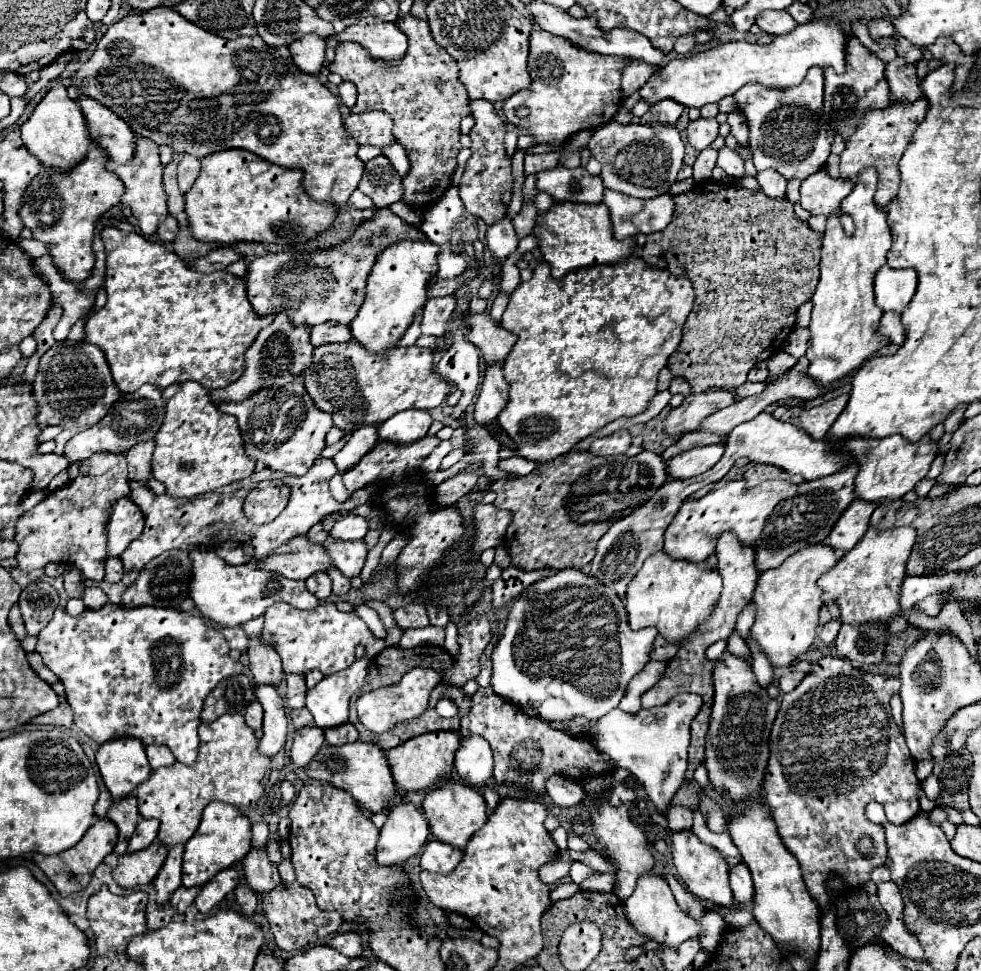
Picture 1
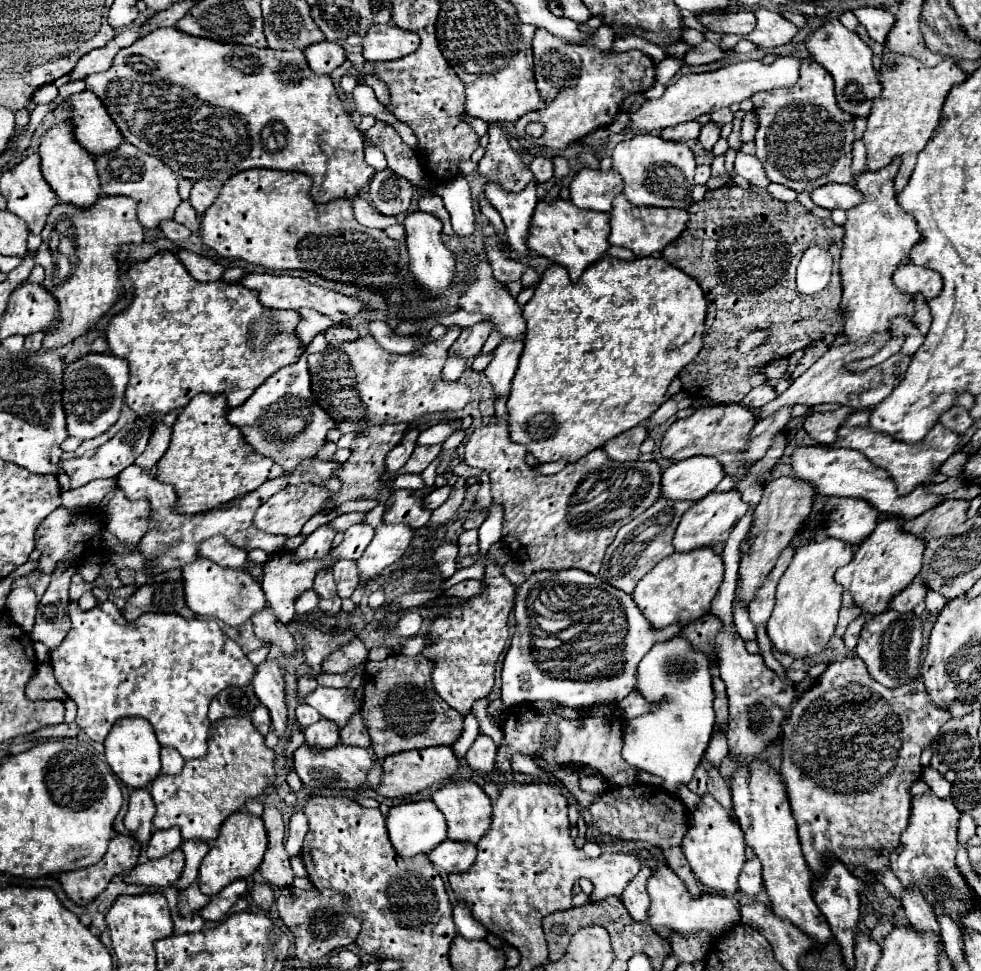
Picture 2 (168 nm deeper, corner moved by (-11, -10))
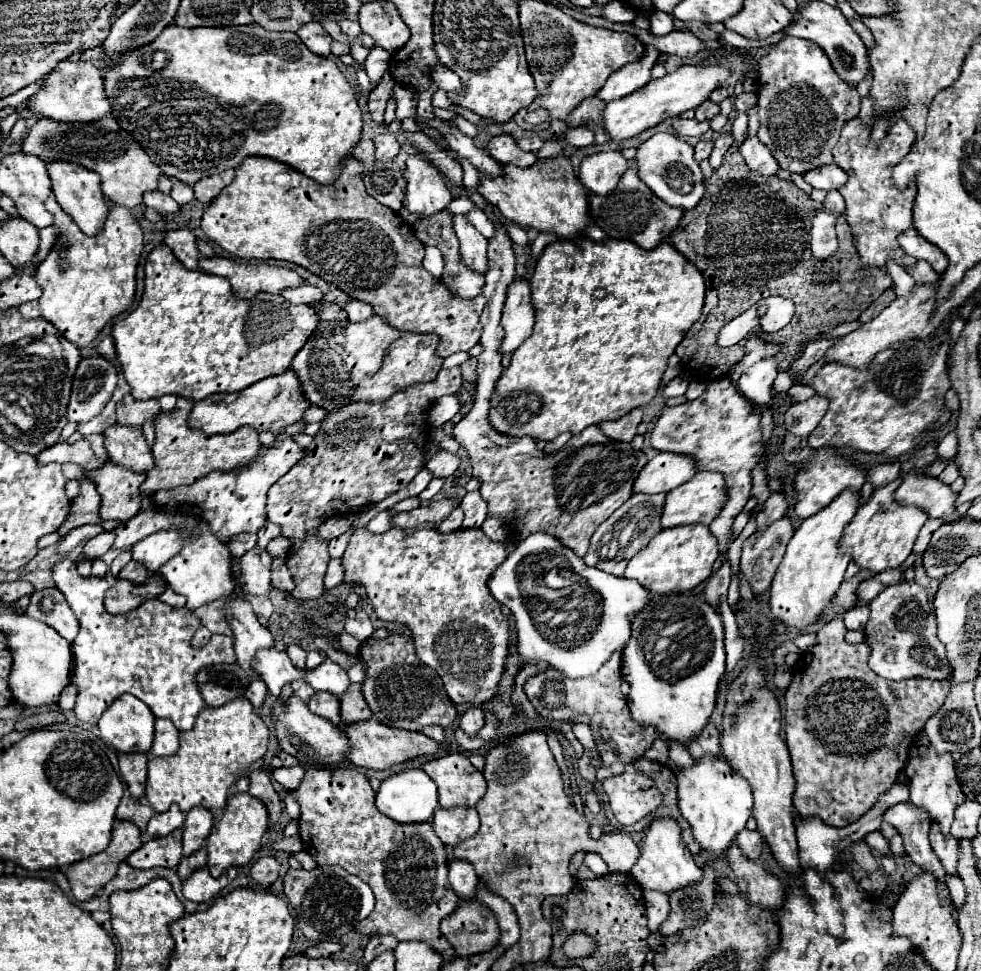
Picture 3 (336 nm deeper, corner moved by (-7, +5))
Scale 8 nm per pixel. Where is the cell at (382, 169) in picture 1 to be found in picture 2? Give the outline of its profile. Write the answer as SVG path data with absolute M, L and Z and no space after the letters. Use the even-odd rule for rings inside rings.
M392 170L376 172L370 182L370 194L374 208L384 216L404 214L412 202L414 188L402 176L396 176Z

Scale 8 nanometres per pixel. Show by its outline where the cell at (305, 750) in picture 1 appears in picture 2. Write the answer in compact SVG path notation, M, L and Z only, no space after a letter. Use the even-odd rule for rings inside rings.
M320 720L304 730L306 744L314 748L332 748L340 742L340 728L330 720Z

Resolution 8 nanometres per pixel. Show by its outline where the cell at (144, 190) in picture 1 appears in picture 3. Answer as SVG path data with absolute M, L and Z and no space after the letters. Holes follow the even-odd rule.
M112 115L92 123L58 123L52 119L40 119L24 139L22 151L38 155L44 161L66 159L96 171L102 177L102 193L112 203L120 203L128 209L142 205L142 195L146 191L156 191L158 181L164 175L160 173L160 167L150 161L148 153L144 153L144 149L140 149L140 145L130 137L130 133L120 129Z

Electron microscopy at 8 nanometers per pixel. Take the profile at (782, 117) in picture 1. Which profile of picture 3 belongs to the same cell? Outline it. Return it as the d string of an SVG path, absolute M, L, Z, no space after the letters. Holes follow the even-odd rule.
M784 37L774 51L758 61L758 139L776 157L780 169L808 173L834 163L832 147L842 127L860 111L856 87L846 85L830 65L826 53L812 41ZM850 99L850 101L848 101Z

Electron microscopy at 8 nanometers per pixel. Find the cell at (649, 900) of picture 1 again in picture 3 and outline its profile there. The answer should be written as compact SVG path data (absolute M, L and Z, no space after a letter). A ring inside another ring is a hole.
M670 819L652 821L652 825L648 827L648 831L642 839L642 855L630 873L632 873L632 877L636 877L636 881L644 889L654 889L654 891L660 891L666 895L670 895L678 889L692 887L692 885L700 883L704 877L702 869L694 863L688 847L680 839L680 827L676 825L676 821L670 821Z

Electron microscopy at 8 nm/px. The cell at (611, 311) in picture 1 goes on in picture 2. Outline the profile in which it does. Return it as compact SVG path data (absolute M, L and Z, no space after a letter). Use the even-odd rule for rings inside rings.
M604 256L602 260L594 262L592 266L596 268L588 268L578 282L572 282L566 268L560 264L550 264L546 268L546 272L542 274L542 280L538 282L532 300L522 308L522 316L528 324L526 330L526 346L516 370L516 376L512 378L512 392L508 398L508 432L510 432L510 440L524 444L528 448L530 454L534 454L542 464L546 462L556 462L560 458L568 458L578 460L582 456L586 456L588 452L602 448L610 438L638 426L640 422L648 420L666 400L666 390L670 386L670 382L678 376L678 372L700 352L702 348L702 334L704 334L704 318L706 318L706 298L702 288L682 270L670 266L666 260L662 258L636 258L636 260L620 260L620 258L612 258L612 256Z

